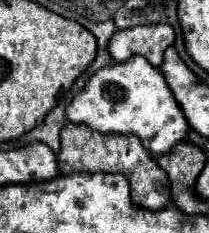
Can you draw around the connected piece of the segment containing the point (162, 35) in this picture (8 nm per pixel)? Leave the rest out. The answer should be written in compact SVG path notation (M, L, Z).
M167 23L119 29L117 35L109 39L107 51L117 63L129 59L131 55L143 55L153 67L161 67L163 51L173 43L173 39L173 27Z

